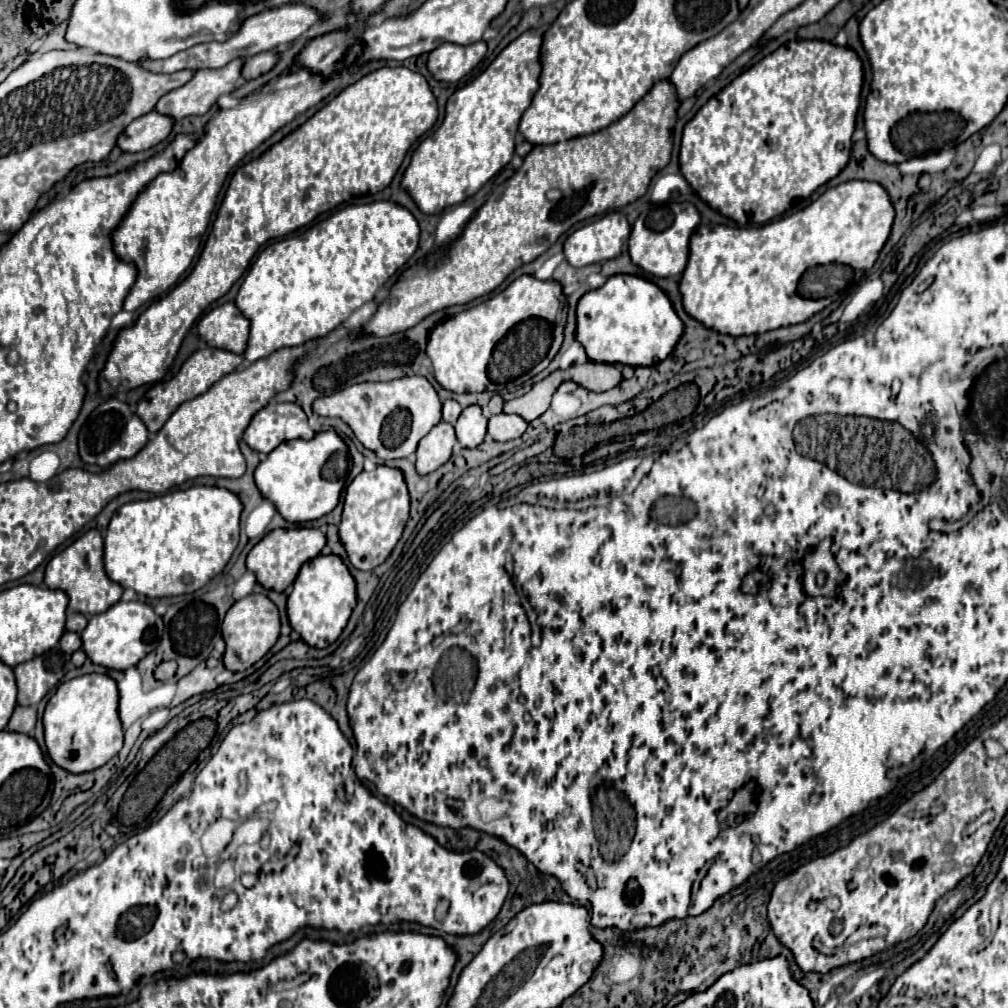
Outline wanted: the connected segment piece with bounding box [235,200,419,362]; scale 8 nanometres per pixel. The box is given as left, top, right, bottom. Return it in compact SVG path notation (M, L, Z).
M389 200L363 206L345 206L323 222L311 226L311 230L301 236L273 242L257 256L235 298L239 310L251 320L245 358L255 362L259 358L267 358L279 348L301 346L329 334L341 322L345 322L353 310L373 300L375 292L415 254L417 244L419 224L415 216L407 208Z

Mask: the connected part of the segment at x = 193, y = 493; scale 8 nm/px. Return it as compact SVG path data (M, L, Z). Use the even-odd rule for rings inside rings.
M191 486L149 500L127 502L113 514L107 528L105 572L123 588L133 588L149 598L199 590L227 566L237 548L241 512L239 496L217 486ZM183 576L191 576L193 582L185 584Z

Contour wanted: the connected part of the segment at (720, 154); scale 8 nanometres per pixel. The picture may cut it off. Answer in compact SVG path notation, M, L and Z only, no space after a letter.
M793 40L783 46L779 46L775 52L765 56L761 62L739 74L729 86L725 86L717 96L713 96L697 114L693 120L685 124L683 130L683 142L681 142L681 154L679 154L679 164L681 164L681 174L685 180L691 184L691 188L717 212L723 216L735 220L741 226L749 224L765 224L771 218L777 218L785 214L791 208L791 202L797 198L809 198L819 186L827 184L831 178L835 178L845 166L851 156L851 136L855 132L855 120L861 104L861 88L863 88L863 62L857 56L855 50L847 46L835 46L825 40Z

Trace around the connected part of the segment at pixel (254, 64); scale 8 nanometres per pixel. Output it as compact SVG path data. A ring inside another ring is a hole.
M267 50L267 52L261 52L257 56L251 56L245 62L245 66L241 70L241 76L243 78L257 78L257 76L269 72L277 64L277 60L279 60L279 54L273 52L273 50Z

